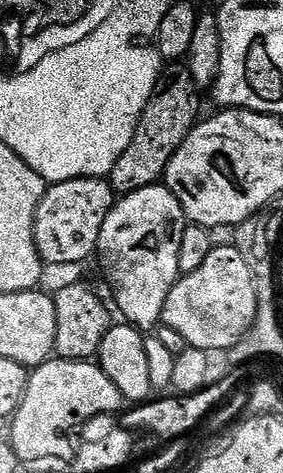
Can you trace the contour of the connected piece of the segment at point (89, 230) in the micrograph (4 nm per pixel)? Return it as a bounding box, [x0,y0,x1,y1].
[35,178,117,266]

